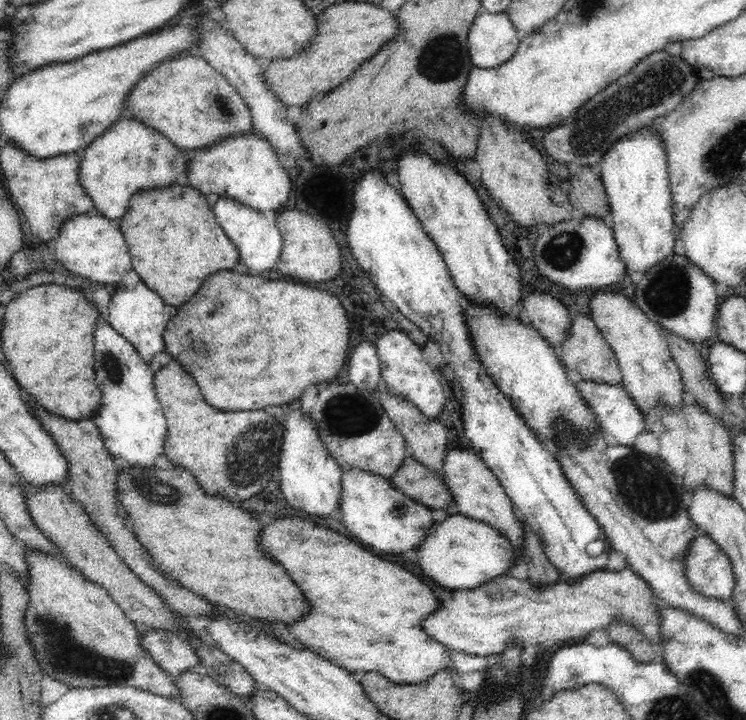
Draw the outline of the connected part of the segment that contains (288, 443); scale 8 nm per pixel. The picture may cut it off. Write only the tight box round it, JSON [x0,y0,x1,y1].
[280,402,343,518]

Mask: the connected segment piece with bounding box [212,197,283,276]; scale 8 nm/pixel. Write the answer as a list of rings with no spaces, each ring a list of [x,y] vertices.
[[[220,197],[212,209],[218,225],[222,227],[226,237],[239,250],[242,263],[248,267],[248,274],[261,276],[263,272],[270,272],[275,269],[283,249],[283,241],[274,212],[256,212],[227,197]]]

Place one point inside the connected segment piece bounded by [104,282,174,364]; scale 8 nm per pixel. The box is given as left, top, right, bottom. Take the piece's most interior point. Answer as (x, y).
(137, 315)

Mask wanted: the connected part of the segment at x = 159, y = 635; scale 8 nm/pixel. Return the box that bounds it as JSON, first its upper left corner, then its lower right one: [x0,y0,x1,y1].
[139,630,202,676]

